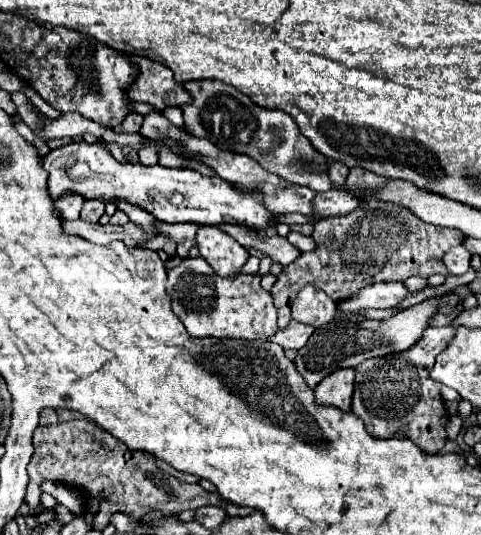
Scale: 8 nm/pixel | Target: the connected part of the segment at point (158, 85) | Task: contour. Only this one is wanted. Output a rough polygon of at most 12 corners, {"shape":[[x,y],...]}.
{"shape":[[134,55],[130,101],[158,111],[190,103],[168,67]]}

